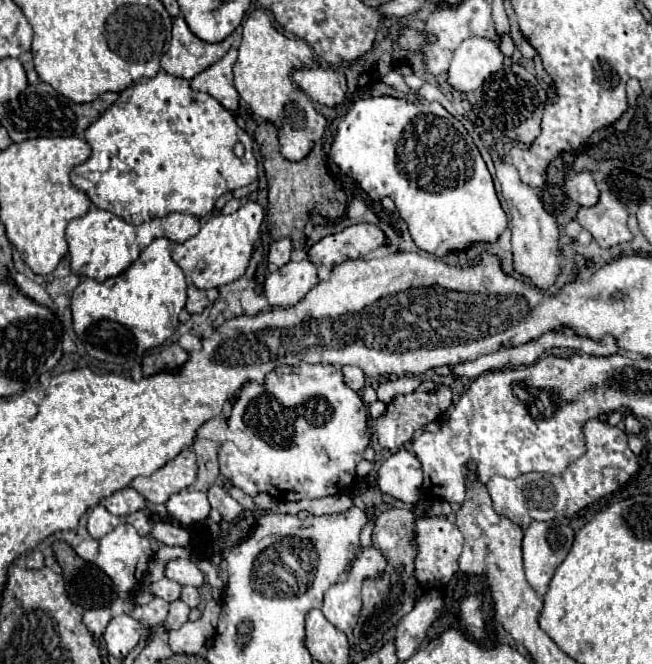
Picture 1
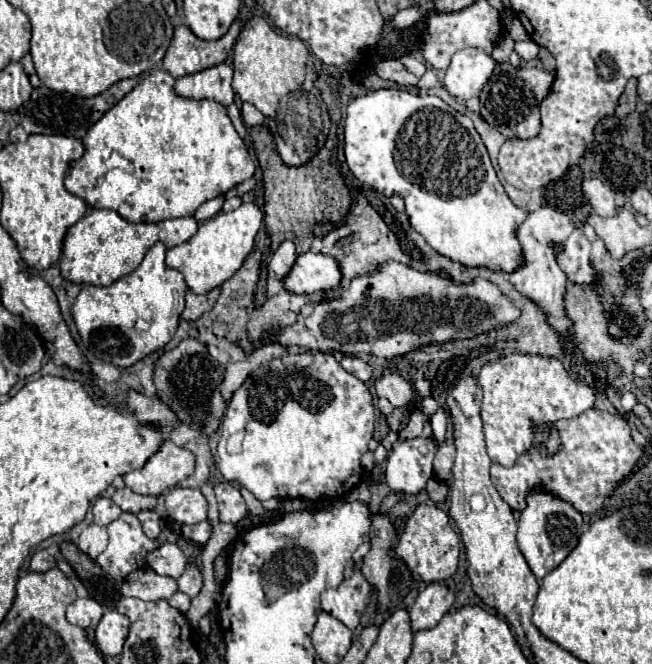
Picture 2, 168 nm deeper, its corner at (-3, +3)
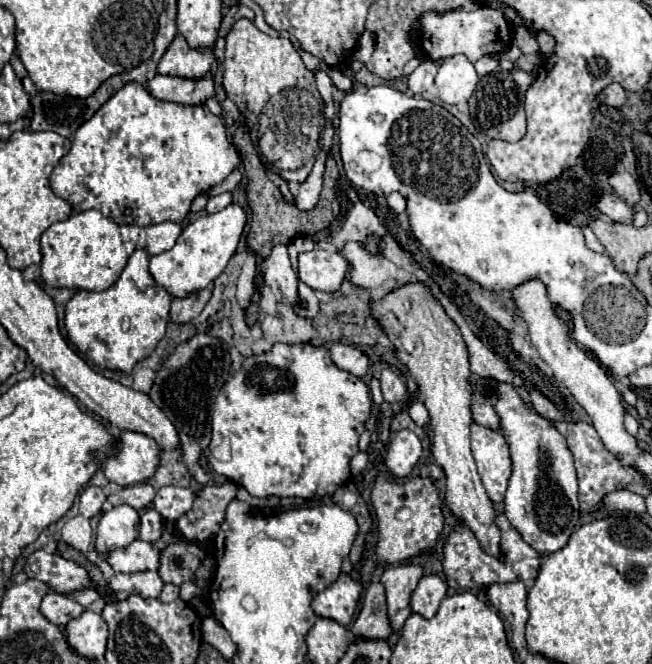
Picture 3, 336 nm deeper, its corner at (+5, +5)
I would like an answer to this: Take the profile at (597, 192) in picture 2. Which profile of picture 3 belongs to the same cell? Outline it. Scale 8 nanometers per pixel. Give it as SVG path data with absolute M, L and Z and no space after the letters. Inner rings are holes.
M602 193L596 203L598 211L616 223L632 223L632 207L616 193Z

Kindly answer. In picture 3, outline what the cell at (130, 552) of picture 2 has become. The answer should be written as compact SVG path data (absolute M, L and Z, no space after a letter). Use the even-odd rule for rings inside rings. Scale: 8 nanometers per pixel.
M118 505L106 511L98 523L96 553L106 559L112 551L128 547L138 539L138 511L130 505Z

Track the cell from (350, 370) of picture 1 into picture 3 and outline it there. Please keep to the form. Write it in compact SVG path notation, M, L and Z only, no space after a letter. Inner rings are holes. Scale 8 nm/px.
M334 343L330 347L330 359L334 361L334 365L342 371L348 371L356 377L364 377L368 371L368 357L352 347L352 345L344 345L344 343Z

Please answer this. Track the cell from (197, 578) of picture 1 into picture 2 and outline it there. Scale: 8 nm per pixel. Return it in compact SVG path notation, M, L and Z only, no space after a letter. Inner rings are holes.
M162 543L154 551L146 555L146 565L156 571L158 575L168 575L172 579L178 579L184 573L186 557L174 543Z

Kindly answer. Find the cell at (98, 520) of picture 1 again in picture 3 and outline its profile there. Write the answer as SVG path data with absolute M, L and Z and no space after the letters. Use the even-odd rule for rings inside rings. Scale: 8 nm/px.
M86 487L80 495L80 515L90 519L102 511L106 495L100 487Z

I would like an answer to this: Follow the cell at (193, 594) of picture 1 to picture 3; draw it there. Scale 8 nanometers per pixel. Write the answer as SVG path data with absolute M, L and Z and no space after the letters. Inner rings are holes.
M174 543L162 549L158 573L164 583L182 585L184 581L194 577L198 565L200 565L200 559L188 553L184 543Z

